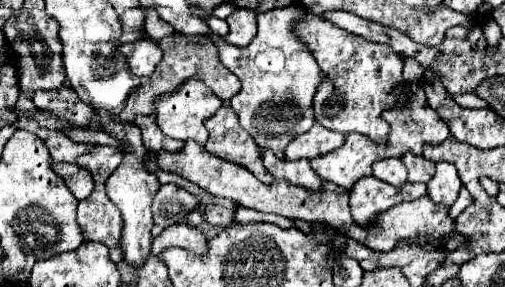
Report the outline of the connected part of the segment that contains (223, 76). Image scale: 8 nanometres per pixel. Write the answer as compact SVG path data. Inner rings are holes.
M175 33L175 37L159 39L159 45L161 45L161 49L163 49L163 59L161 59L161 63L155 67L153 75L141 79L143 83L131 91L125 109L123 109L119 115L111 115L115 123L133 123L137 111L145 111L145 115L153 113L153 111L155 111L155 109L153 109L155 97L159 97L161 93L171 93L171 91L175 91L187 77L197 77L197 79L201 79L219 99L231 99L235 93L239 93L239 89L241 89L239 79L219 61L217 49L215 49L215 45L209 41L207 35L181 37L179 33Z

